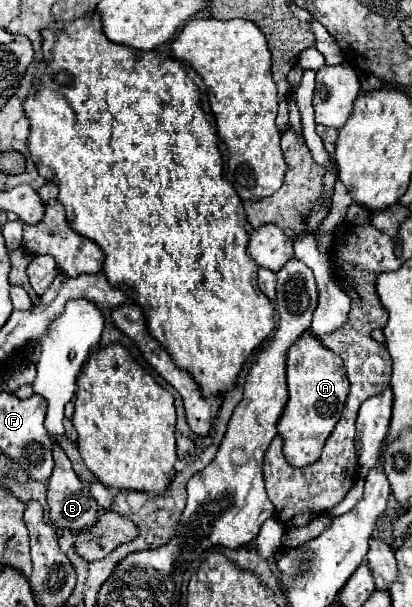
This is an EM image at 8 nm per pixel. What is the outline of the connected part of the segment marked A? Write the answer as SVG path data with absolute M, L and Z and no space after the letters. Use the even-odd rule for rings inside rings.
M308 330L288 350L288 402L276 430L284 442L284 458L292 466L308 466L320 458L348 396L348 378L342 358L314 338L316 336Z

